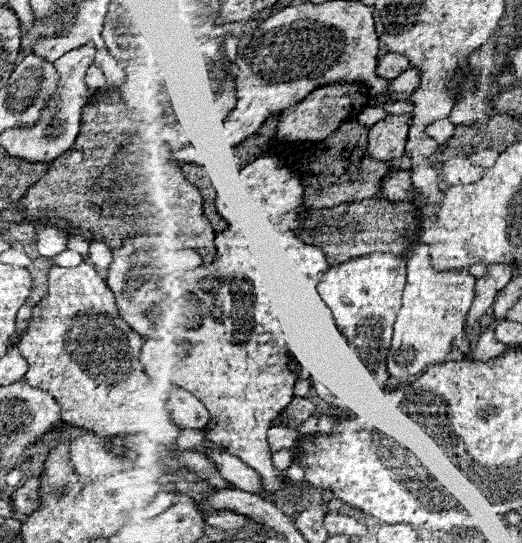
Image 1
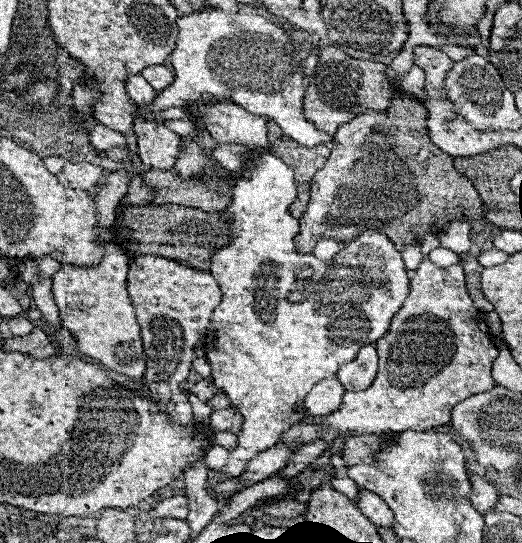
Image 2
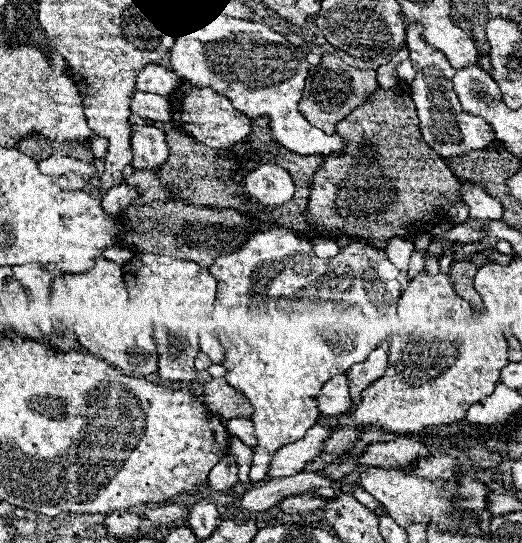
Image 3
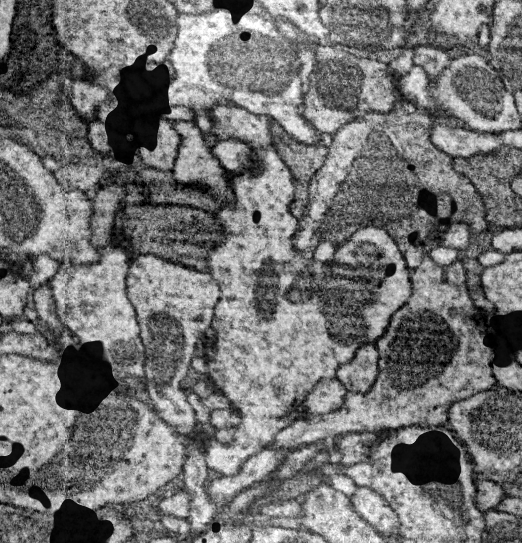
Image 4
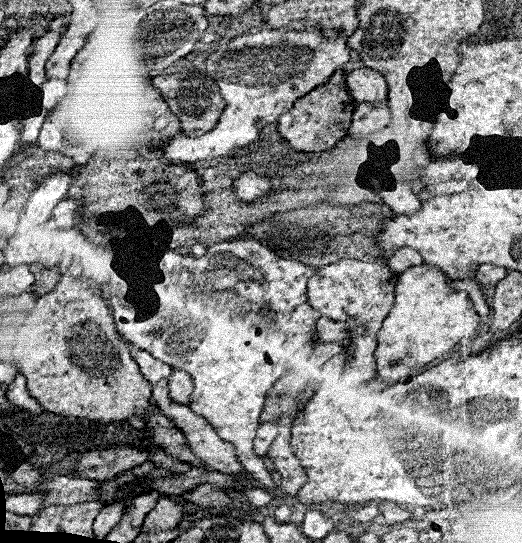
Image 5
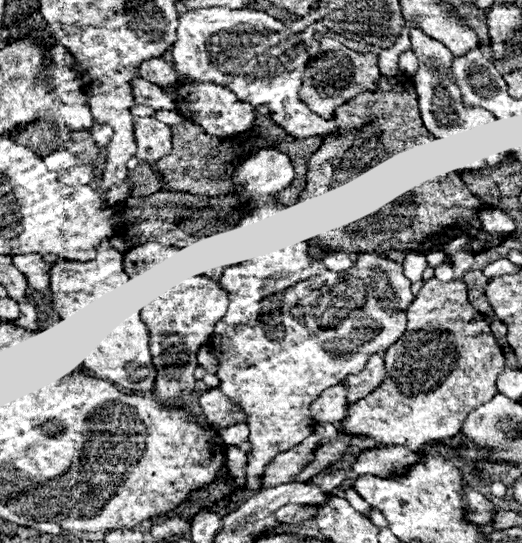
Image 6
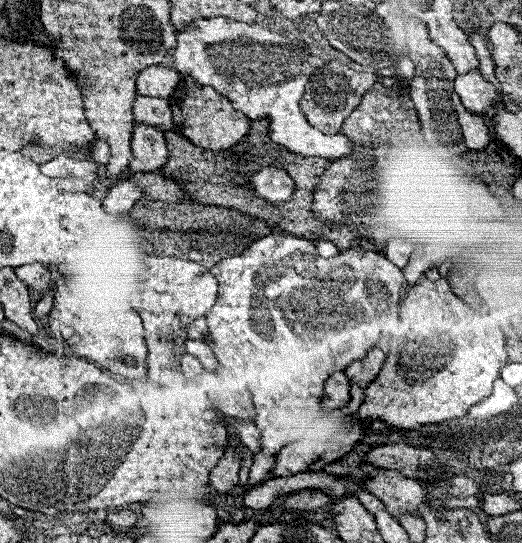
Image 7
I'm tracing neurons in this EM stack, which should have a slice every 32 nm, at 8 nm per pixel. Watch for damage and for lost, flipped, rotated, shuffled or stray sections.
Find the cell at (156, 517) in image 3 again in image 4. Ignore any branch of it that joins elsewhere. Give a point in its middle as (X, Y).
(178, 505)

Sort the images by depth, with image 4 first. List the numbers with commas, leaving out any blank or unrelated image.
4, 2, 1, 6, 3, 7, 5

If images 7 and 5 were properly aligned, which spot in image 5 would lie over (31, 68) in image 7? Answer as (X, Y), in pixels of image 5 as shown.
(493, 70)

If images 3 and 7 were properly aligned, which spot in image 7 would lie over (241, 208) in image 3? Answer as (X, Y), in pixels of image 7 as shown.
(242, 209)

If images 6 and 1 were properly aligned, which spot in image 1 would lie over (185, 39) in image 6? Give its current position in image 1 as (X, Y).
(364, 32)

